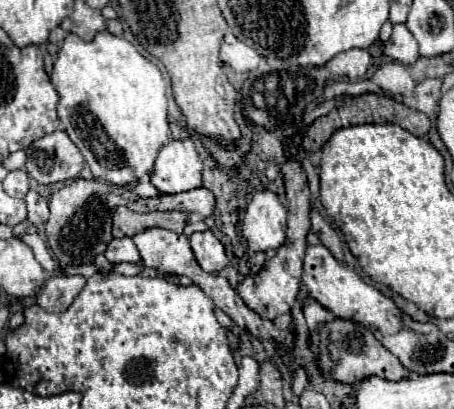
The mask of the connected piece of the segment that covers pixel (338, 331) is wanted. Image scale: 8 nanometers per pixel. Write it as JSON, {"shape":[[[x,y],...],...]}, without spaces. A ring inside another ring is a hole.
{"shape":[[[334,318],[332,322],[326,322],[320,330],[322,330],[320,332],[322,354],[318,358],[318,366],[326,376],[346,382],[346,384],[354,384],[358,382],[358,378],[368,378],[368,376],[380,376],[384,380],[394,380],[394,382],[408,378],[408,368],[392,352],[388,352],[374,338],[374,334],[362,324]]]}

